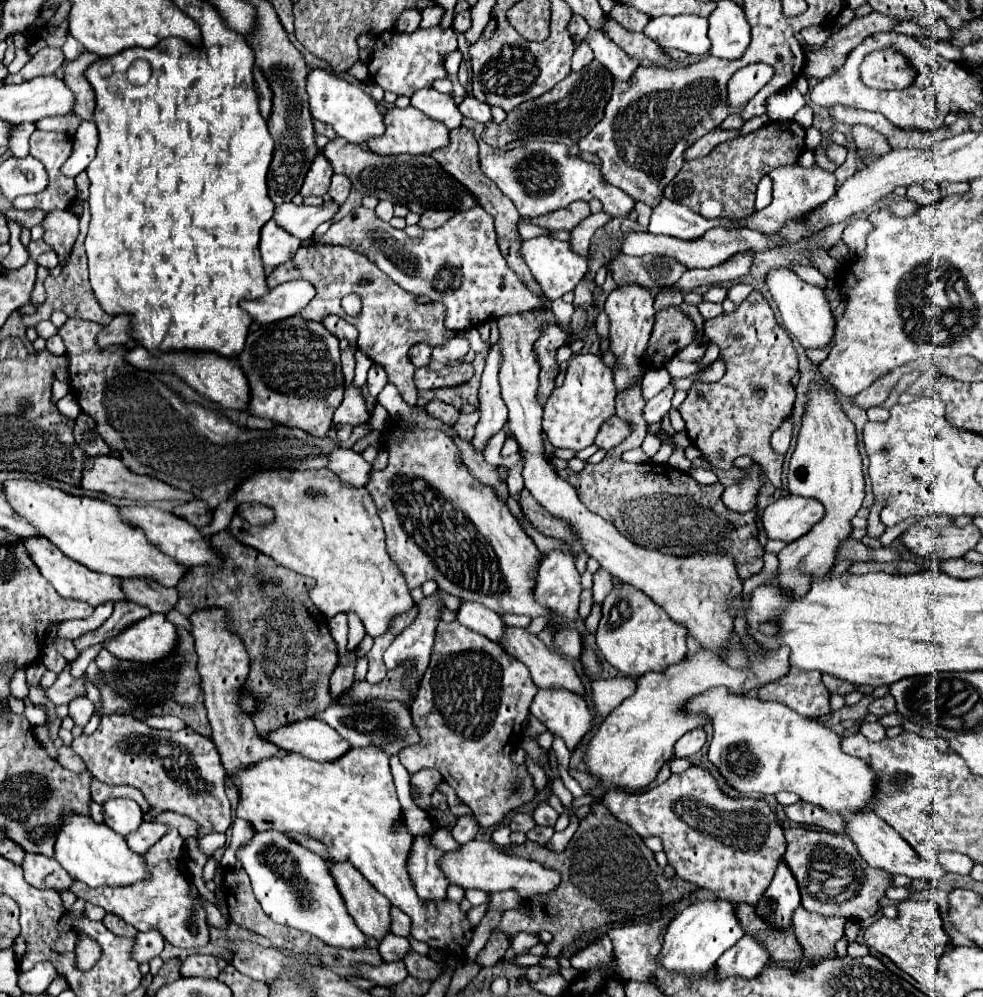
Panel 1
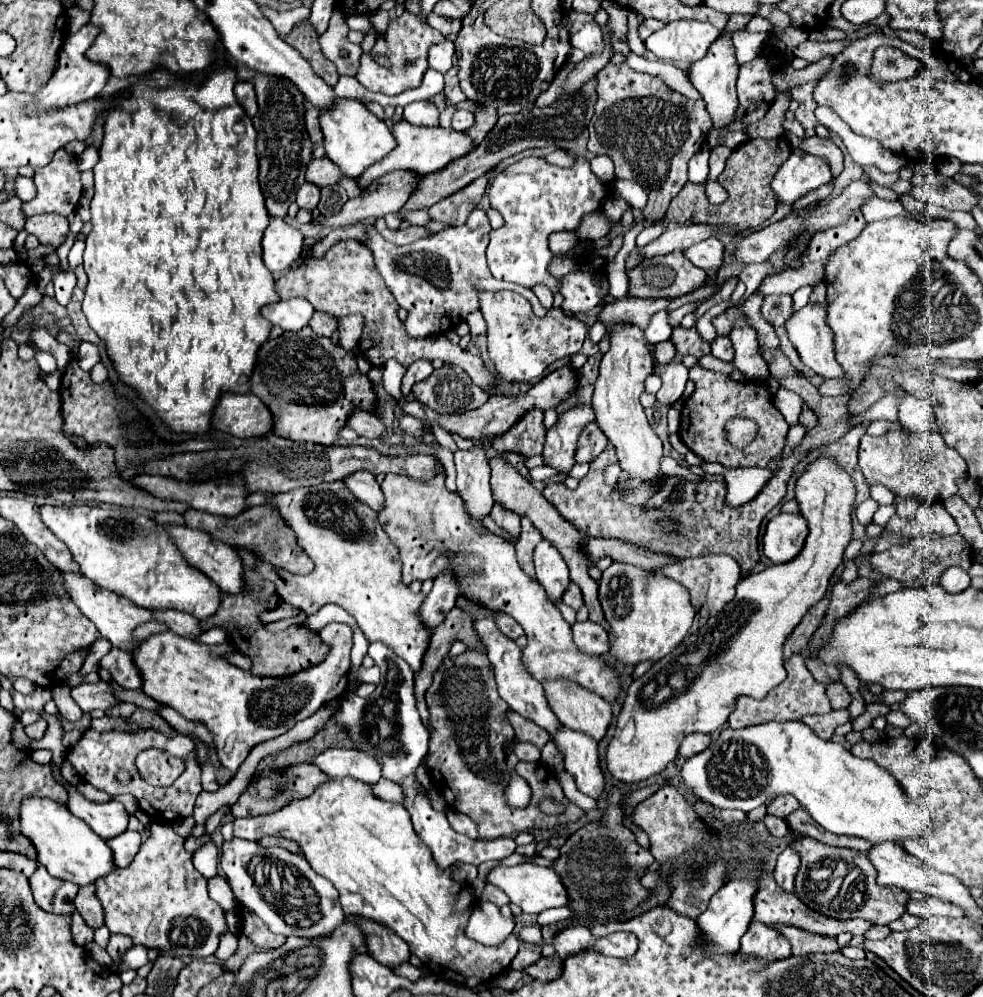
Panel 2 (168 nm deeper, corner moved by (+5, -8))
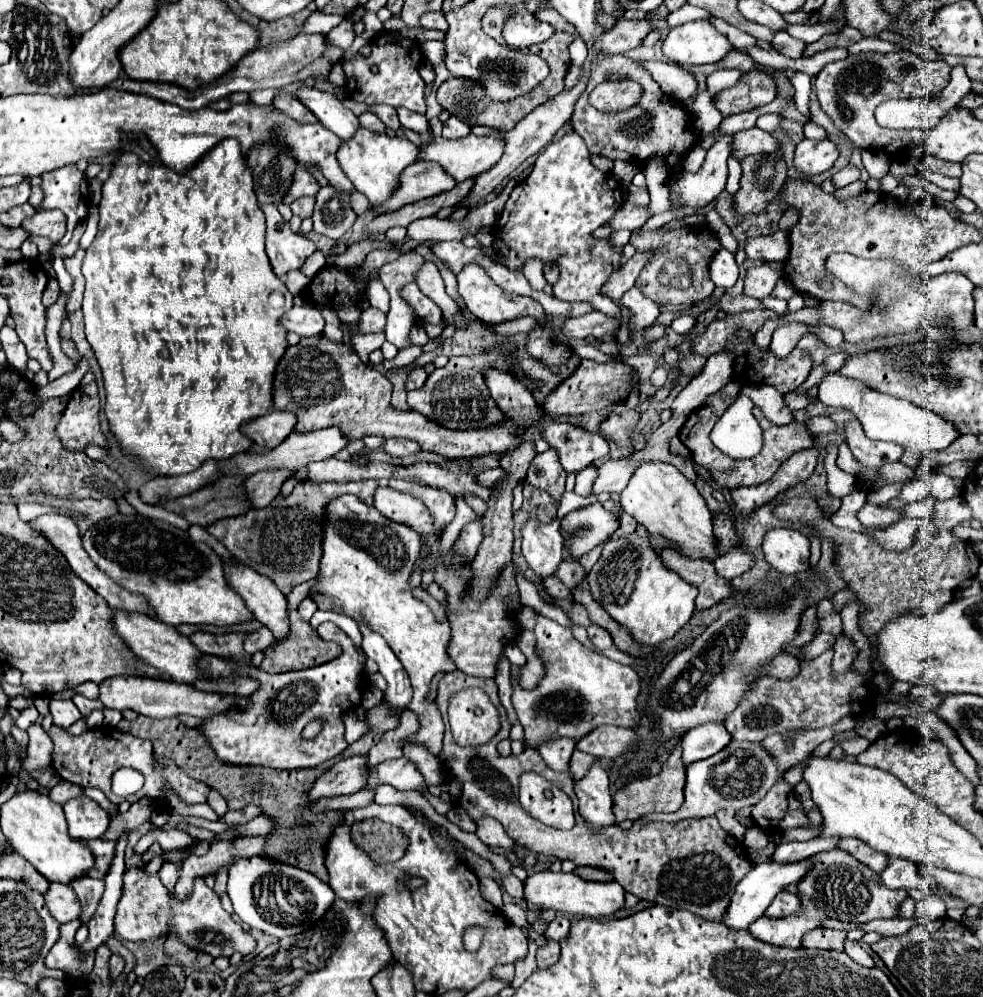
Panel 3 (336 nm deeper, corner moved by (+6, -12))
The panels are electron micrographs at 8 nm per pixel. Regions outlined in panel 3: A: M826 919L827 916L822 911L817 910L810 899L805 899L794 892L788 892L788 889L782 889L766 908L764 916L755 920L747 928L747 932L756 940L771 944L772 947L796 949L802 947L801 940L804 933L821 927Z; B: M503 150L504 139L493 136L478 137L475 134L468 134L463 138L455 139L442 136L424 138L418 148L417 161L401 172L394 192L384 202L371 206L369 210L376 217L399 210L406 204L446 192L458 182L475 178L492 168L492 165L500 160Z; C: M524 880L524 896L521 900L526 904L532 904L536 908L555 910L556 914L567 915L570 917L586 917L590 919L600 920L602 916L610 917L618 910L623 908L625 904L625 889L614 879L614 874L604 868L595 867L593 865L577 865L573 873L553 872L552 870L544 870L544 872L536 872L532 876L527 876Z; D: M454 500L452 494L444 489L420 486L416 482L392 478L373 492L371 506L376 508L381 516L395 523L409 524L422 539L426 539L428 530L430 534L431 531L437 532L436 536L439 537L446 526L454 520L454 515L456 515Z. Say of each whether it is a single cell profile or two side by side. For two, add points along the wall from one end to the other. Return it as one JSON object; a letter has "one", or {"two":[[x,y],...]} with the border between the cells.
{"A":{"two":[[801,897],[800,910],[798,912],[779,918],[764,916]]},"B":{"two":[[417,161],[437,163],[456,183]]},"C":{"two":[[572,873],[590,882],[614,881]]},"D":{"two":[[385,485],[398,491],[404,491],[418,499],[428,511],[432,520],[432,530]]}}

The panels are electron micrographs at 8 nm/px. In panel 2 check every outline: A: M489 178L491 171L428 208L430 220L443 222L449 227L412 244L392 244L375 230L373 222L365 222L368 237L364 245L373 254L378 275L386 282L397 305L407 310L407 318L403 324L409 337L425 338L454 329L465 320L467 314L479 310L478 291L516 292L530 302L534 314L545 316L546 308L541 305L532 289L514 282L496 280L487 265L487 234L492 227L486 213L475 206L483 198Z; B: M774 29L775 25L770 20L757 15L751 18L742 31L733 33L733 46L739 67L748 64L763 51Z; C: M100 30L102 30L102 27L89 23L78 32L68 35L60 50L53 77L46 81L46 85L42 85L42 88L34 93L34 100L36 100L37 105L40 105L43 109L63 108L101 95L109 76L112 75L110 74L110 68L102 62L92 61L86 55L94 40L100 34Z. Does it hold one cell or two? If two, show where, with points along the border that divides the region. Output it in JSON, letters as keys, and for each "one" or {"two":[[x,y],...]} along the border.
{"A":{"two":[[476,207],[468,215],[464,223],[449,227]]},"B":{"two":[[743,29],[750,32],[766,32],[769,35]]},"C":"one"}

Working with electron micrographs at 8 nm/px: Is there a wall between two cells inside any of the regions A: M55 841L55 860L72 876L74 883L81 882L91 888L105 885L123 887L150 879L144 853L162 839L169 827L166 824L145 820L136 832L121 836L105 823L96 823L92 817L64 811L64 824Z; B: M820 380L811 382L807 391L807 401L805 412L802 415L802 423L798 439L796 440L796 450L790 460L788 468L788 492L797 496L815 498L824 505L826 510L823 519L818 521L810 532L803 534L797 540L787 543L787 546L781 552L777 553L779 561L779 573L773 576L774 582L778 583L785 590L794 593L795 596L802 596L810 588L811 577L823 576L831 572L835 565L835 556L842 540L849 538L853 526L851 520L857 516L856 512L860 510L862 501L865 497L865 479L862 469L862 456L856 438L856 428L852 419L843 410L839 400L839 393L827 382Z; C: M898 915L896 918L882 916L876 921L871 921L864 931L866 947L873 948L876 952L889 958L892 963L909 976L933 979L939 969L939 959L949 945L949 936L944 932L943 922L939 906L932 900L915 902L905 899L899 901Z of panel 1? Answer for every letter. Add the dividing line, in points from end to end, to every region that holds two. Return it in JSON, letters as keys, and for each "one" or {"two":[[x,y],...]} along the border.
{"A":{"two":[[125,837],[125,842],[131,849],[143,854]]},"B":"one","C":"one"}

